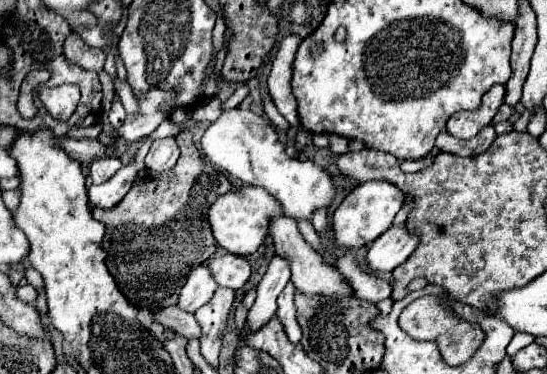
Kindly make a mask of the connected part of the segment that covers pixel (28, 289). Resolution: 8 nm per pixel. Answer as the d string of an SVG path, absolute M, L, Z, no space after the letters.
M27 283L27 285L23 285L23 287L17 287L17 297L19 297L21 301L29 303L29 305L35 305L35 301L37 301L37 291Z

